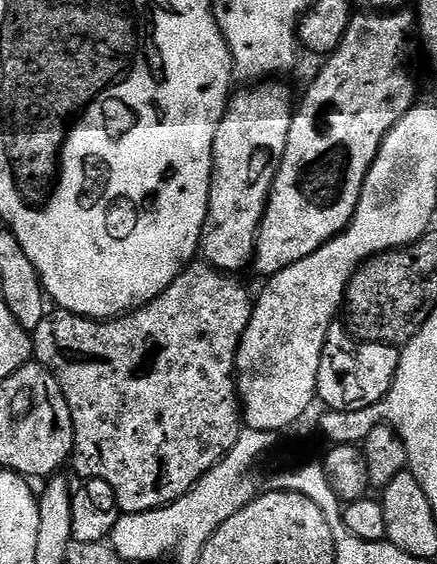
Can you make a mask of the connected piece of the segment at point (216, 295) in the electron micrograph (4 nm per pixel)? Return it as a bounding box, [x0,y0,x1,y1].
[54,261,255,514]

